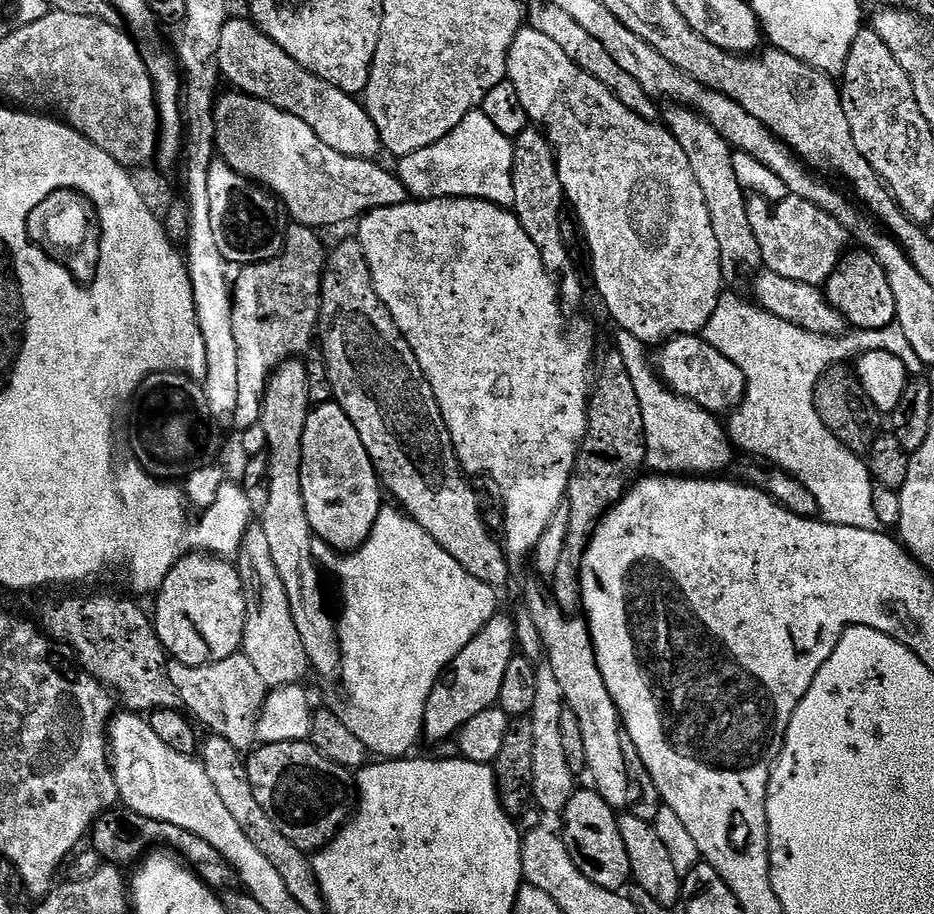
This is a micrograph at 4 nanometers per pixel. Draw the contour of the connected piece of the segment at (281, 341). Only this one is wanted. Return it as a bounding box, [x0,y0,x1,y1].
[231,223,326,410]

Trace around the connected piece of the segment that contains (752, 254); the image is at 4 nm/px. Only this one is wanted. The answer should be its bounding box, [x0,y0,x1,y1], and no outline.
[663,106,760,280]

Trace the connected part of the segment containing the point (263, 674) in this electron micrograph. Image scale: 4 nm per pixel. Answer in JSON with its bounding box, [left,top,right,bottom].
[242,530,310,689]

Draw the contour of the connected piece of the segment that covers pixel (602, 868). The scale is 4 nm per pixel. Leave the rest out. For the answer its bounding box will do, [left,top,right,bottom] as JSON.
[562,786,632,892]

